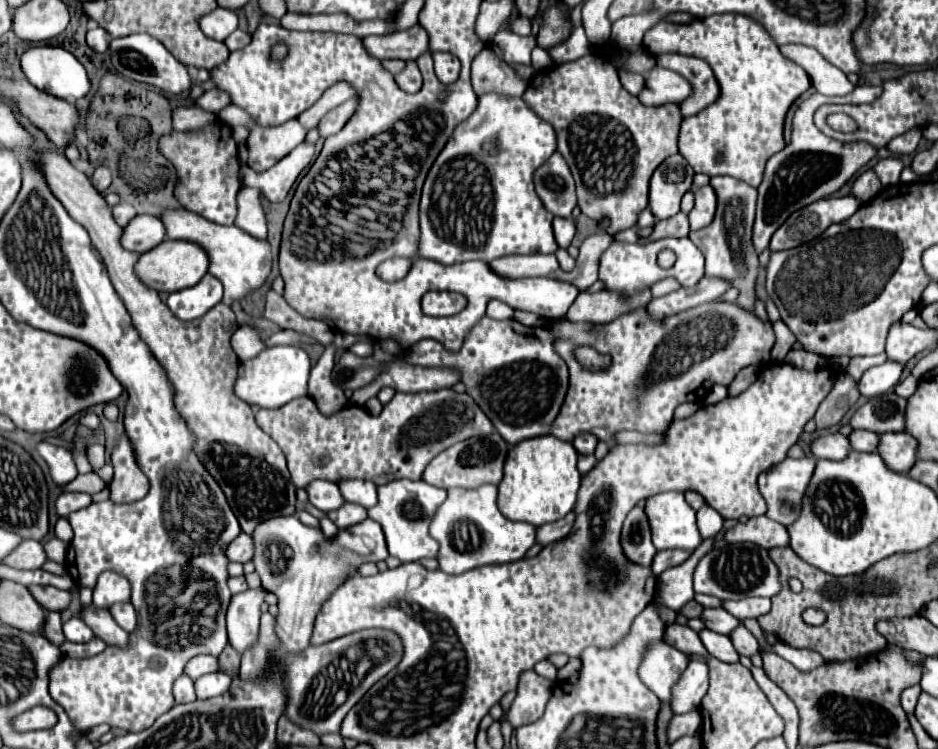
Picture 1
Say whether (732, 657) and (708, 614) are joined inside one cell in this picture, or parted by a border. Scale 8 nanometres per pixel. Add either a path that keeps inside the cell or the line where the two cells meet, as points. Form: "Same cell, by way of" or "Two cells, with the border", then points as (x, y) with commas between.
Two cells, with the border (706, 628), (710, 629), (711, 631), (716, 631), (721, 635), (729, 636)

